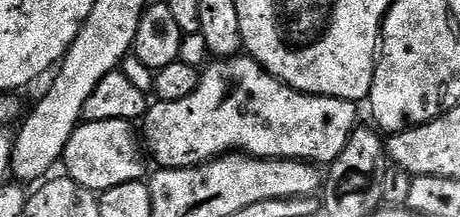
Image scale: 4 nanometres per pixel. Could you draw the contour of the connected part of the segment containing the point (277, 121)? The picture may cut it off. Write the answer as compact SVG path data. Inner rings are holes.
M222 57L214 61L214 64L212 63L213 62L201 72L198 84L196 85L196 93L191 93L190 96L184 97L184 101L168 101L167 103L161 101L155 102L155 107L153 104L141 120L140 126L142 126L142 131L140 127L140 135L144 140L145 150L148 152L149 158L151 155L151 157L158 162L157 166L159 168L201 167L203 163L209 163L210 160L217 159L219 155L228 155L231 153L245 153L256 159L297 159L311 165L329 165L333 163L334 159L340 157L340 153L345 145L347 145L350 135L353 134L355 128L359 126L359 108L355 106L355 104L350 103L346 99L333 99L332 97L324 97L323 95L305 95L303 91L292 89L288 84L281 83L276 77L269 75L266 70L252 58Z

